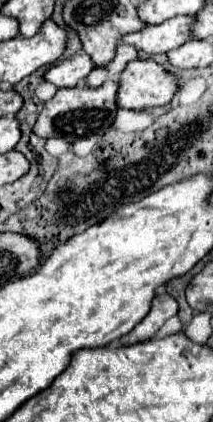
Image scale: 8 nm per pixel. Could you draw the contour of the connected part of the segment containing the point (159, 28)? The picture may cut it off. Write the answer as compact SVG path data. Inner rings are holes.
M172 17L160 25L146 25L136 33L128 33L120 37L120 41L134 45L144 53L168 53L170 49L176 49L190 41L192 23L194 17Z

